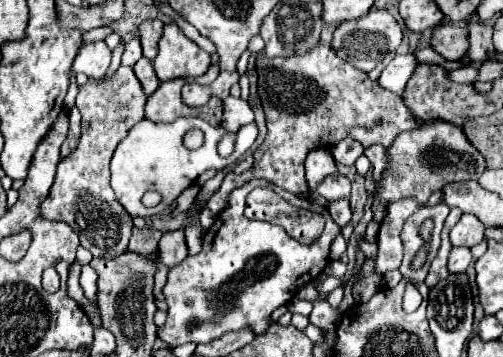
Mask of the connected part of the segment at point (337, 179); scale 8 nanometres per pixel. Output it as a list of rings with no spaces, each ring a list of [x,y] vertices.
[[[341,174],[327,176],[321,182],[321,186],[317,188],[317,194],[321,194],[323,198],[327,198],[329,202],[341,200],[341,198],[349,200],[349,196],[351,196],[351,182],[345,176],[341,176]]]

